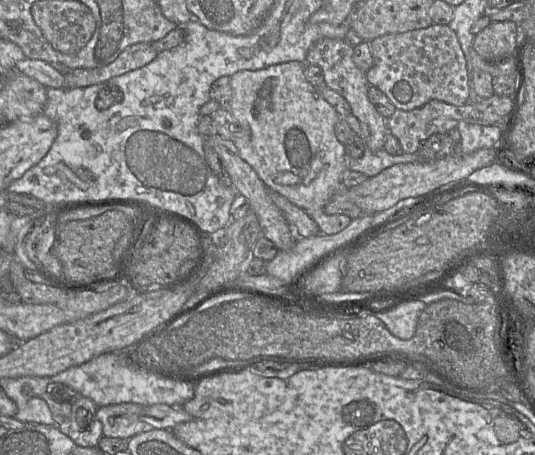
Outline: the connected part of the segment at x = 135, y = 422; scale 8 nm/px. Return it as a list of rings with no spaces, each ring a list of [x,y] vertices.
[[[122,403],[98,407],[95,416],[102,424],[104,437],[129,439],[148,428],[148,426],[141,420],[142,410],[143,406],[139,404]]]

